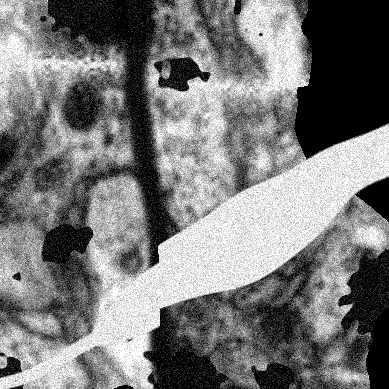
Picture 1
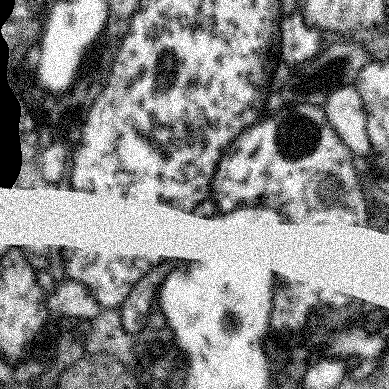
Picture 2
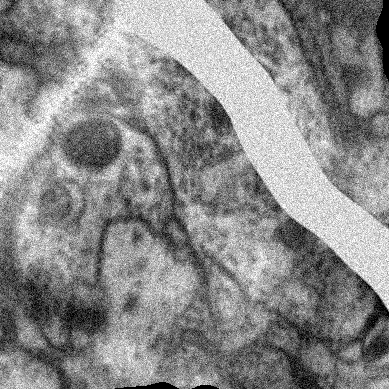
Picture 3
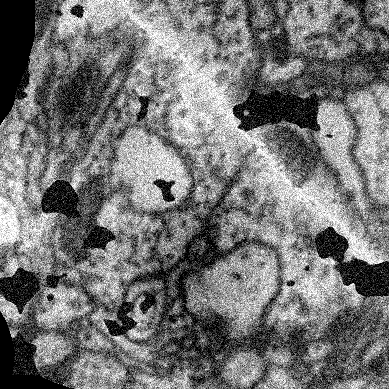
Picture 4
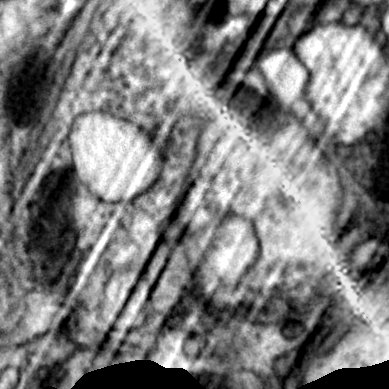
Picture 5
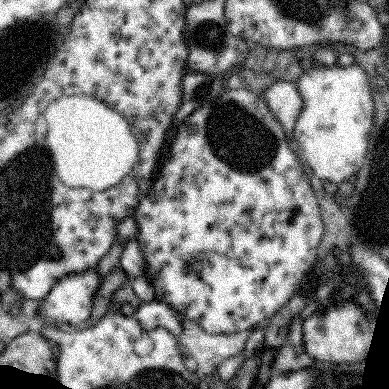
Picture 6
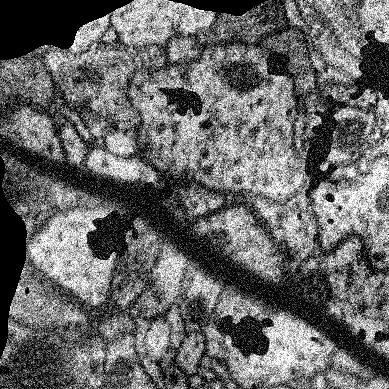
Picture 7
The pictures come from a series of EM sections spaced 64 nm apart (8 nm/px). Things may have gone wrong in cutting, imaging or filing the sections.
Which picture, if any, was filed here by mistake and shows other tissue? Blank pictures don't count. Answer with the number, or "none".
7

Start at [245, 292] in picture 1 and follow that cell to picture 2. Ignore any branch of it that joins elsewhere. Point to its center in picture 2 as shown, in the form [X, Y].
[70, 300]

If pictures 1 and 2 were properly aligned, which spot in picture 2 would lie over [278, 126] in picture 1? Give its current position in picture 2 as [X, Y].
[41, 131]

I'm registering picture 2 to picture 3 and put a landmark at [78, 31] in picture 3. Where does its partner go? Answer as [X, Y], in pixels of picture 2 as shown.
[317, 21]

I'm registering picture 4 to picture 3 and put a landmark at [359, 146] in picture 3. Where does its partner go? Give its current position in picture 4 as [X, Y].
[55, 167]

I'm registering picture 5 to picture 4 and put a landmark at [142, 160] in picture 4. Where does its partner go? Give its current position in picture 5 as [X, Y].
[102, 148]

